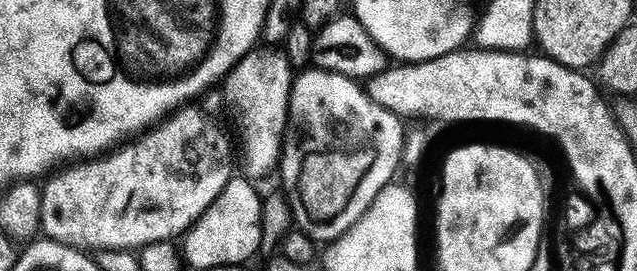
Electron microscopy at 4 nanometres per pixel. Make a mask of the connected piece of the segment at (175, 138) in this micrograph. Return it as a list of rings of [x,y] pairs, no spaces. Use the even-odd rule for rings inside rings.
[[[193,105],[179,109],[184,111],[176,110],[176,115],[165,120],[156,131],[141,136],[136,143],[104,159],[95,157],[90,161],[79,161],[63,169],[68,171],[55,173],[60,175],[52,174],[46,180],[48,183],[41,187],[42,234],[80,249],[105,247],[135,251],[176,240],[189,230],[191,224],[217,201],[217,197],[221,197],[233,178],[230,137],[205,112],[189,106]]]

